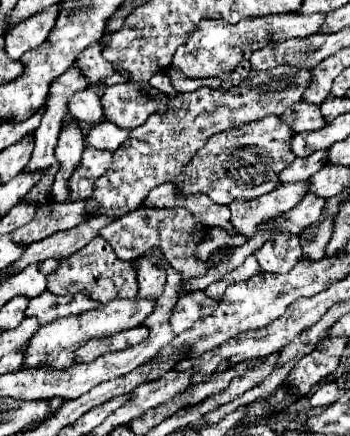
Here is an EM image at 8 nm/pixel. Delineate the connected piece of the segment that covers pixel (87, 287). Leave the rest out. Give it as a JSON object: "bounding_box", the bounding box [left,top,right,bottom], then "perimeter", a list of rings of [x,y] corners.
{"bounding_box":[47,235,137,305],"perimeter":[[[97,235],[93,241],[89,241],[89,245],[85,245],[85,249],[79,249],[77,253],[61,259],[57,273],[47,279],[47,289],[57,295],[87,291],[93,299],[105,305],[117,297],[137,297],[137,273],[131,261],[117,259],[111,245]]]}

